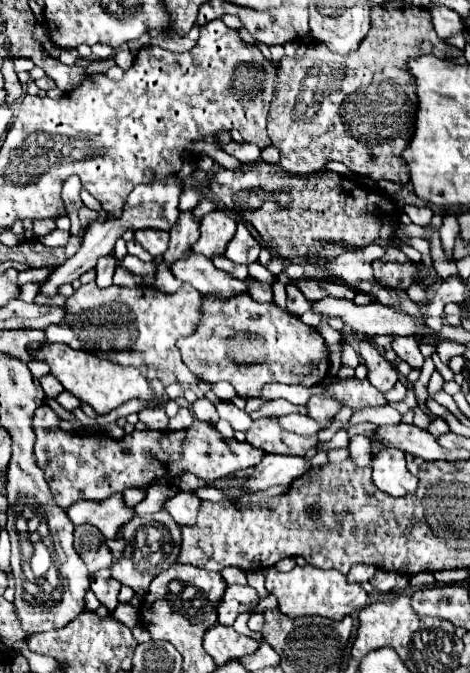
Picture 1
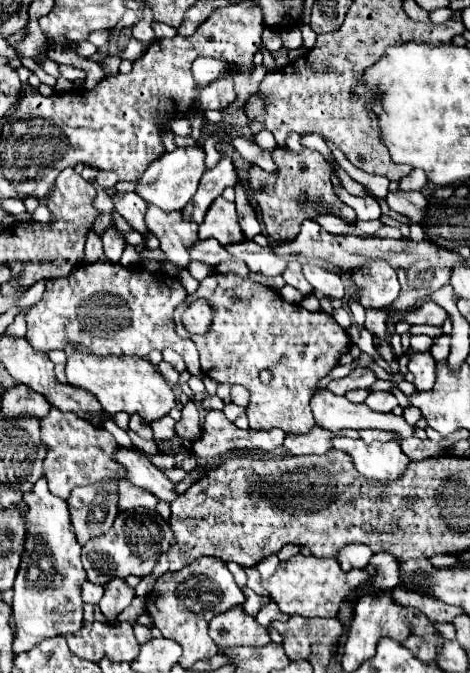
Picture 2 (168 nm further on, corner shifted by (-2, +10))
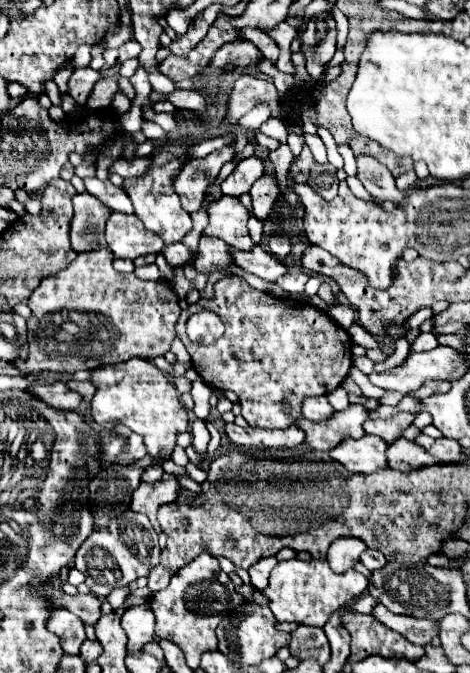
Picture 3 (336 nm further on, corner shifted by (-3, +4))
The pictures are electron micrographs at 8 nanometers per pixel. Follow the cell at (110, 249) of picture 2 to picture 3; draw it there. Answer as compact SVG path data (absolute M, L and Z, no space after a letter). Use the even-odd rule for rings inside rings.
M114 213L108 219L106 243L112 249L116 259L136 259L148 253L160 253L164 249L164 241L148 231L136 215Z

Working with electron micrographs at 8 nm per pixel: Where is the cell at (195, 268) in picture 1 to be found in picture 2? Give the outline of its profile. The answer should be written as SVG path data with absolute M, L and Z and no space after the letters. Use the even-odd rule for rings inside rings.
M149 205L145 217L147 227L161 241L161 251L167 255L167 259L187 269L191 263L189 249L199 241L197 223L185 221L181 213L163 213L153 205Z

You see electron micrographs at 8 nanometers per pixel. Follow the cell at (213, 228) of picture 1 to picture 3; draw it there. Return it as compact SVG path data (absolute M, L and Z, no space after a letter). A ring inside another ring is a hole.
M224 195L220 201L208 207L208 225L204 235L218 237L226 241L230 247L240 247L242 251L252 251L254 243L248 235L248 209L236 197Z

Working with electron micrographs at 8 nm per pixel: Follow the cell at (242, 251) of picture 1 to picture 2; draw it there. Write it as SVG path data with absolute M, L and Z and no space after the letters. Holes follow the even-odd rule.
M243 185L235 187L235 205L237 205L237 215L239 215L239 223L241 223L241 231L245 235L245 241L251 241L255 235L261 233L261 227L259 227L255 209L247 201Z

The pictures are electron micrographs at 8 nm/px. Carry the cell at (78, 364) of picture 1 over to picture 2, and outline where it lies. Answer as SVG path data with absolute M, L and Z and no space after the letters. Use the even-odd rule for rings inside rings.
M71 343L65 347L67 353L67 383L83 387L95 395L103 411L109 415L117 411L139 413L147 423L167 415L175 407L175 395L161 373L141 357L99 357L95 353L83 353Z

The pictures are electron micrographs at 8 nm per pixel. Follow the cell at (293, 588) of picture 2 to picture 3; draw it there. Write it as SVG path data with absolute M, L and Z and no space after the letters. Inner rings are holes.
M290 559L290 561L280 561L274 567L270 583L264 589L264 595L270 599L270 609L278 623L296 621L302 625L324 627L324 623L332 617L332 613L356 601L362 593L366 593L366 587L368 579L354 569L338 575L330 569L328 561Z

